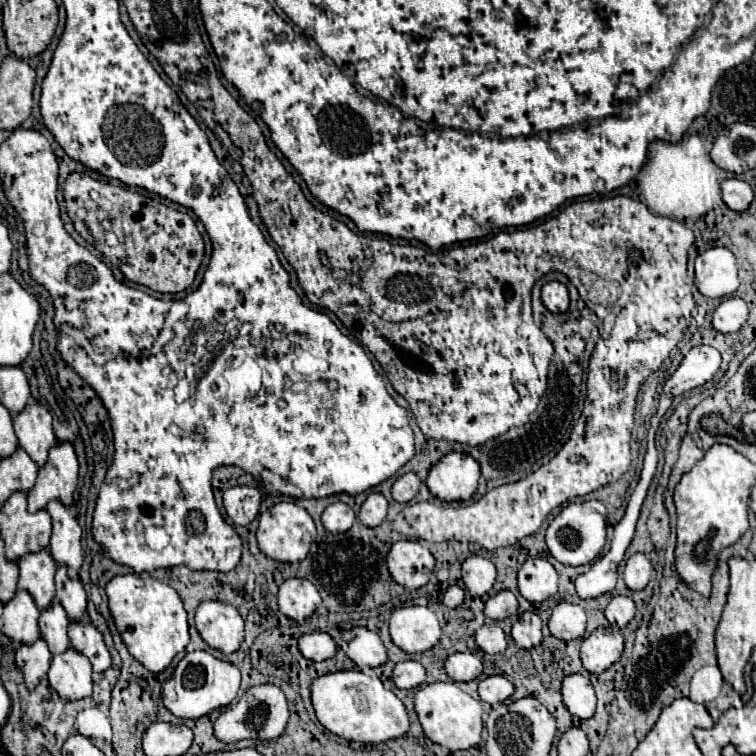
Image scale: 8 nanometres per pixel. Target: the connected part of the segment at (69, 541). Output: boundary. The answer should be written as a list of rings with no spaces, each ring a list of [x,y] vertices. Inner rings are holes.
[[[52,499],[46,505],[46,511],[52,515],[52,541],[50,553],[56,563],[68,565],[68,575],[78,579],[78,571],[84,563],[84,547],[82,547],[82,527],[78,519],[70,513],[60,499]]]

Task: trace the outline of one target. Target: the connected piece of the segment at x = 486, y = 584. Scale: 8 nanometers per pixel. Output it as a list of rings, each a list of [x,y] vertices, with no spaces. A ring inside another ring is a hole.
[[[470,555],[462,563],[462,581],[466,583],[468,591],[474,597],[482,597],[492,589],[494,581],[496,581],[496,567],[486,557]]]

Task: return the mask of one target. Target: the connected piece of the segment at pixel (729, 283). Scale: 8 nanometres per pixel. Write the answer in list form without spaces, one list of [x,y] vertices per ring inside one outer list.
[[[706,249],[696,257],[694,265],[696,287],[704,297],[726,297],[738,289],[738,267],[730,249]]]

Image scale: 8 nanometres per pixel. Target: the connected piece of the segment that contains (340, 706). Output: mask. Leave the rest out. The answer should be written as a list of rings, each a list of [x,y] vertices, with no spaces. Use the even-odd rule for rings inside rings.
[[[336,671],[312,681],[312,705],[318,721],[334,735],[362,741],[382,743],[404,735],[410,719],[402,701],[388,691],[378,677],[368,677],[362,671]]]

